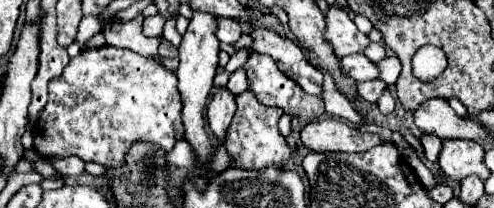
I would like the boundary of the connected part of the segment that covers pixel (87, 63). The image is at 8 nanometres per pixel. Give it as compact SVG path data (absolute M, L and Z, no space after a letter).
M99 47L81 51L69 61L61 77L49 83L49 101L33 127L33 149L45 157L69 157L77 155L83 161L95 161L101 165L123 165L129 145L137 139L151 141L171 151L175 141L183 139L181 125L181 95L177 93L177 77L167 71L157 59L141 57L129 49L121 47Z

